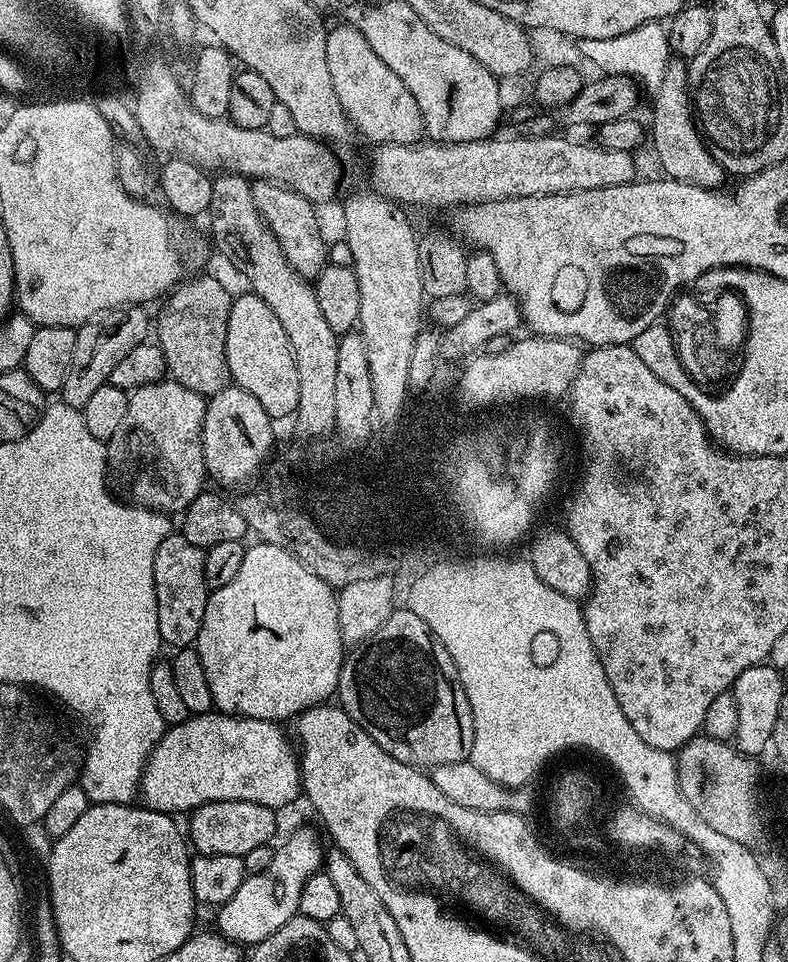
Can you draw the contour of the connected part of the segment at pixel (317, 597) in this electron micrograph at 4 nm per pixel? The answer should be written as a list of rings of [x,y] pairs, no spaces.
[[[256,542],[253,548],[249,547],[242,558],[242,567],[238,574],[226,582],[226,586],[211,589],[208,601],[206,602],[206,614],[202,618],[202,630],[198,630],[198,638],[194,645],[198,658],[202,658],[202,670],[206,670],[206,682],[210,682],[210,694],[215,711],[223,712],[230,716],[249,716],[255,720],[270,720],[273,722],[291,721],[308,708],[314,708],[317,704],[323,704],[337,691],[339,686],[340,668],[343,666],[346,657],[346,643],[340,633],[339,606],[337,604],[337,593],[333,587],[316,577],[286,549],[276,545]]]

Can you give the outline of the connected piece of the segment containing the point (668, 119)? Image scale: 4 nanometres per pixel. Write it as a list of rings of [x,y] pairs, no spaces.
[[[680,58],[671,59],[665,74],[657,86],[652,106],[652,128],[650,124],[650,144],[654,147],[663,166],[665,175],[671,180],[698,184],[703,188],[721,187],[726,173],[721,164],[708,150],[708,145],[700,135],[694,109],[691,104],[690,77],[687,63]]]

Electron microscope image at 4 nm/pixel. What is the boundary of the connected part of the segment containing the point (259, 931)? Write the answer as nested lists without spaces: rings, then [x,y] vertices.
[[[300,828],[284,845],[276,848],[270,866],[262,870],[262,874],[245,875],[242,886],[226,903],[219,905],[215,927],[220,935],[241,946],[261,944],[278,926],[286,926],[292,916],[299,913],[298,898],[302,894],[302,886],[306,878],[321,871],[322,851],[320,840],[308,828]]]

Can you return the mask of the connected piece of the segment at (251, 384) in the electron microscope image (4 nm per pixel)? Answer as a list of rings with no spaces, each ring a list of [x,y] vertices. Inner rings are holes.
[[[251,290],[245,293],[245,296],[237,295],[233,299],[226,322],[226,362],[232,375],[231,383],[246,390],[246,394],[254,394],[254,398],[262,402],[262,410],[266,410],[268,416],[291,417],[298,406],[298,366],[294,366],[294,354],[286,338],[286,330],[282,330],[278,318],[274,318],[274,310],[270,310],[262,298],[258,298]]]

